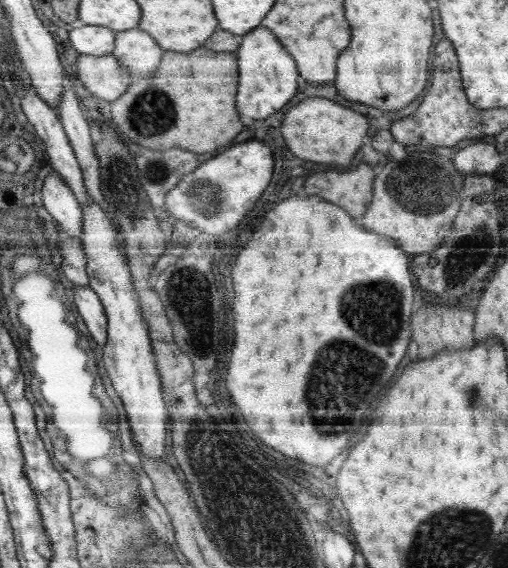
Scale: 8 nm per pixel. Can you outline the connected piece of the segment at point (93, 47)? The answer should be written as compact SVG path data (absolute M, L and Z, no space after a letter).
M85 25L71 31L74 47L82 54L105 56L113 54L118 32L104 25Z

